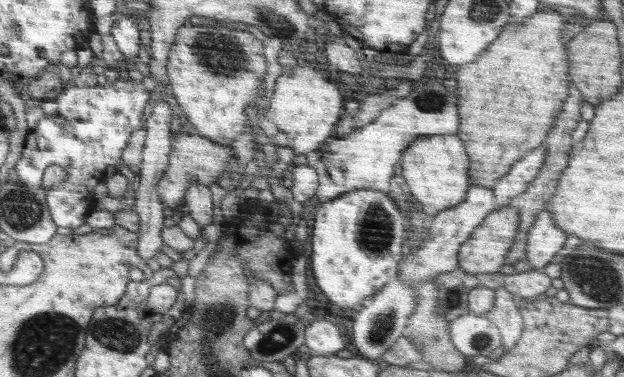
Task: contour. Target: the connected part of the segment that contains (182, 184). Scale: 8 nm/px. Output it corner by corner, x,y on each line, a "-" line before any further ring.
190,122
182,124
181,128
180,133
172,134
172,140
176,141
171,141
169,167
164,171
162,179
156,186
158,194
160,194
160,202
166,207
181,207
182,198
192,182
194,184
198,182
198,184
204,184
208,187
208,185
216,182
220,176
230,176
230,172
225,172
226,162
234,156
230,144
218,144
200,136

